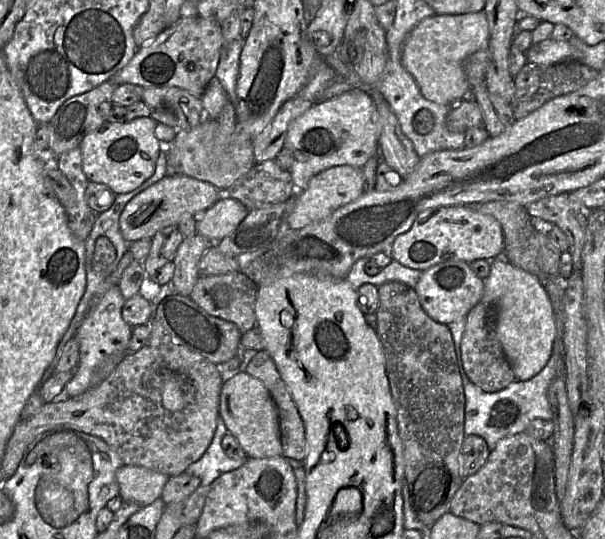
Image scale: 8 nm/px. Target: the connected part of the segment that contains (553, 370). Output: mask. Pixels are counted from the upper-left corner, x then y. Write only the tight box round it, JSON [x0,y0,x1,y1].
[447,317,565,451]

